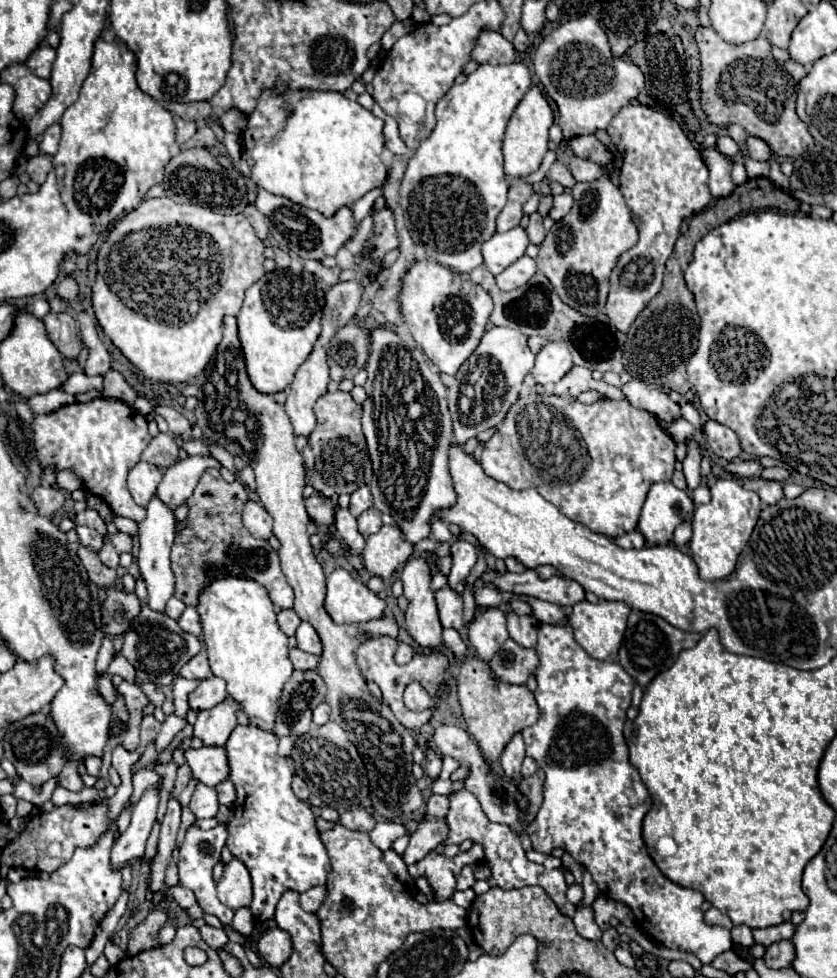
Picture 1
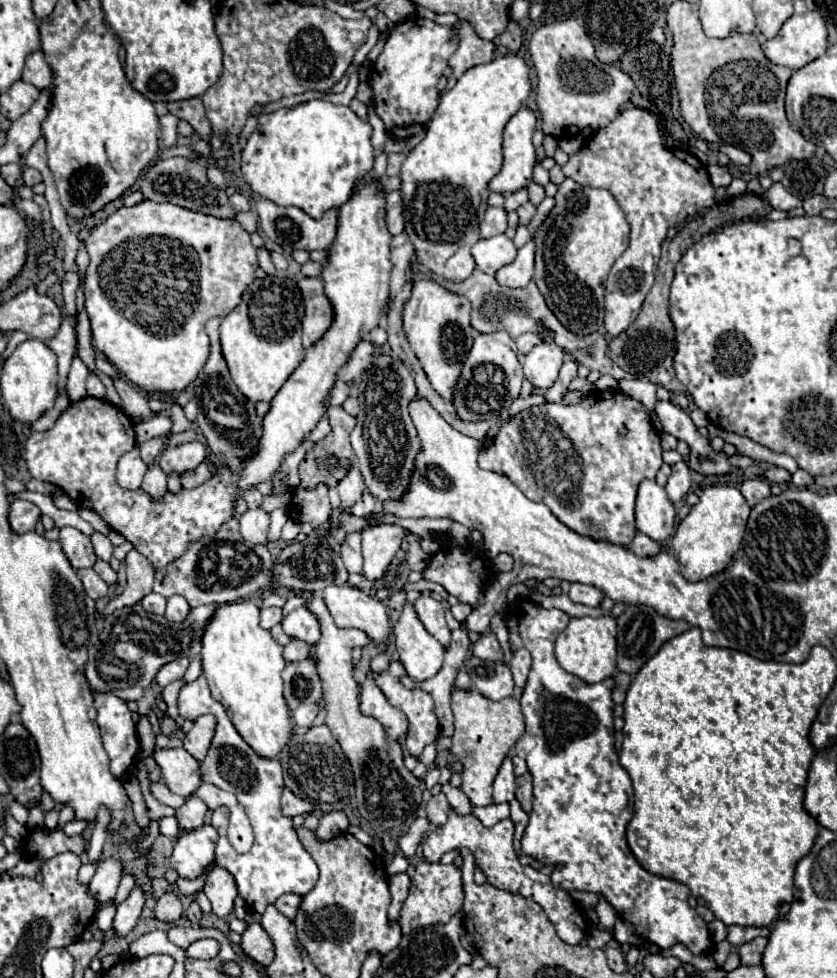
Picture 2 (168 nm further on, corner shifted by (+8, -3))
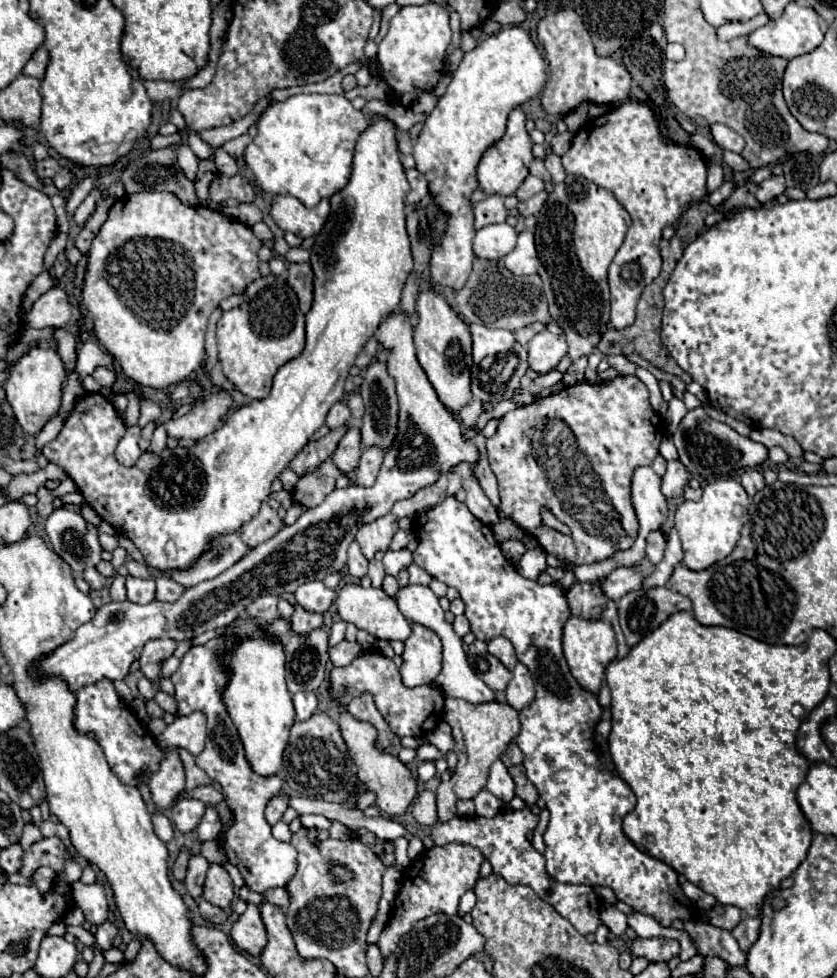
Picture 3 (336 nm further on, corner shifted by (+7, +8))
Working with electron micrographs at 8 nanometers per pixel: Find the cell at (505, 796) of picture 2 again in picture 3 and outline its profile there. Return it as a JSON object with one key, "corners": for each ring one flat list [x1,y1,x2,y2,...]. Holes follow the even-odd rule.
{"corners":[[497,760,493,762,491,766,491,772,489,772,489,780,487,780,487,786,485,786,493,796,501,798,505,804,509,804,515,796,515,782,511,778,511,774,507,772,507,766]]}

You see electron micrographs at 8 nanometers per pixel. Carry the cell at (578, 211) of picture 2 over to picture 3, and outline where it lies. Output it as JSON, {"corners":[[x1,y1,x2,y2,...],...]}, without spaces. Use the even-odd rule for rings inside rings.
{"corners":[[569,176,567,182,555,184,553,192,549,194,545,206,541,208,537,216,537,230,535,230,535,246,539,260,543,264,543,292,549,300,549,312,551,318,565,330,565,338,569,344,569,360,559,362,557,370,565,372,571,362,583,354,593,352,597,346,601,334,607,330,609,324,609,286,607,286,607,266,611,264,615,252,623,244,625,232,631,226,629,212,615,200,611,192,605,188,599,188,593,182,587,182,583,178]]}

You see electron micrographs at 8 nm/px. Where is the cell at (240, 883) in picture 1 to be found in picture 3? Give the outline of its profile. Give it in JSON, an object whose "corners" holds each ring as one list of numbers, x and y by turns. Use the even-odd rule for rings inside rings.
{"corners":[[211,864,207,870,203,898,219,908,229,908,233,900,233,884,227,870,221,864]]}

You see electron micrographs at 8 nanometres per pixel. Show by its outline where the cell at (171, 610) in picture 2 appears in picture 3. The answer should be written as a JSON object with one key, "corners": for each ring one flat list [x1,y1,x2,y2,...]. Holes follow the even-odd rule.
{"corners":[[161,576,155,582,157,582,157,596,155,598,161,600,161,602,175,602,185,592,185,586,181,586,179,582,175,582,173,578]]}

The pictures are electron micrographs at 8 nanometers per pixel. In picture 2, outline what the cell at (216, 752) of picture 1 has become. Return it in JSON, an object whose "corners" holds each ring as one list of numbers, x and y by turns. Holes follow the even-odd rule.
{"corners":[[156,749,154,759,162,769,162,779,166,787,182,797,190,797,202,783,198,775,198,761,192,757,172,757,170,751]]}

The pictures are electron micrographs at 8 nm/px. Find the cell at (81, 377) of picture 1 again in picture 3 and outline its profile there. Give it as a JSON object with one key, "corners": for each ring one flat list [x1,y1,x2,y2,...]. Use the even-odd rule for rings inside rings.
{"corners":[[97,368,97,370,93,372,93,378,95,378,101,386,105,386,105,388,109,388,109,386,115,382,115,374,109,372,107,368]]}

